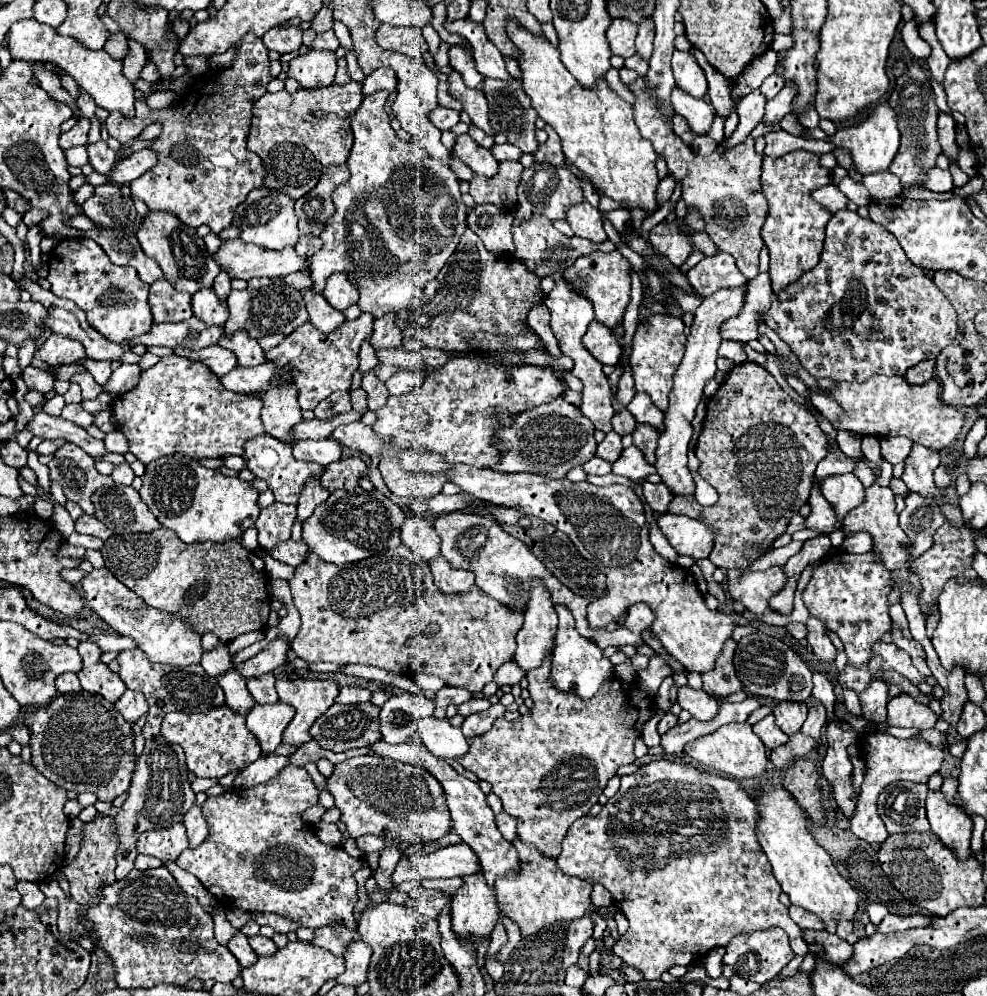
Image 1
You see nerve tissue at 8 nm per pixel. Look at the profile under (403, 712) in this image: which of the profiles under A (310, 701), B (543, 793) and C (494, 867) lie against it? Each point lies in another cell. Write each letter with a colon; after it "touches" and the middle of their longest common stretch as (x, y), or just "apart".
A: apart
B: apart
C: touches (392, 743)

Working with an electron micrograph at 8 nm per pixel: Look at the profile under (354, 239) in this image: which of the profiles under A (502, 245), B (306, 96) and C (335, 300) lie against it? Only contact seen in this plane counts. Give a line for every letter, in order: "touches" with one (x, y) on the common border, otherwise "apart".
A: touches (465, 219)
B: touches (351, 129)
C: touches (348, 280)

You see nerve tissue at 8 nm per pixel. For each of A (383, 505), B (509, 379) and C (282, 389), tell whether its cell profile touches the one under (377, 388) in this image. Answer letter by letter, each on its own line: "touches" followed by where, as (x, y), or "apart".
A: apart
B: touches (384, 404)
C: apart

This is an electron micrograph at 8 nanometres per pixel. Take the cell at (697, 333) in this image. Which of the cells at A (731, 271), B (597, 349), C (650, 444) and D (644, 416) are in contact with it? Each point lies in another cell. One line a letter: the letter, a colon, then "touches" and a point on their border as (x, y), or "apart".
A: touches (724, 288)
B: apart
C: touches (656, 449)
D: touches (663, 423)

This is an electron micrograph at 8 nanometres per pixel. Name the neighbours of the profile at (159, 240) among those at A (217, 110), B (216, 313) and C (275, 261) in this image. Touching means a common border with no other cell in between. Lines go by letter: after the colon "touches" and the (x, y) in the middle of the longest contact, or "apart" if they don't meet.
A: touches (176, 216)
B: touches (202, 288)
C: touches (216, 262)

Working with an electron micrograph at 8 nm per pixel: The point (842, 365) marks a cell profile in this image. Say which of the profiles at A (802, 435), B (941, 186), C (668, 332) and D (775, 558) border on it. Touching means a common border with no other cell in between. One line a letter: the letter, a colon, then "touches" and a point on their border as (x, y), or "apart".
A: apart
B: apart
C: apart
D: apart

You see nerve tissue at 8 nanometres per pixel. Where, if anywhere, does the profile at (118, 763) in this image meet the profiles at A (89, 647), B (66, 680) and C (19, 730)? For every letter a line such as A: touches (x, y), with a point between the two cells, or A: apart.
A: touches (100, 695)
B: touches (69, 692)
C: touches (27, 729)

